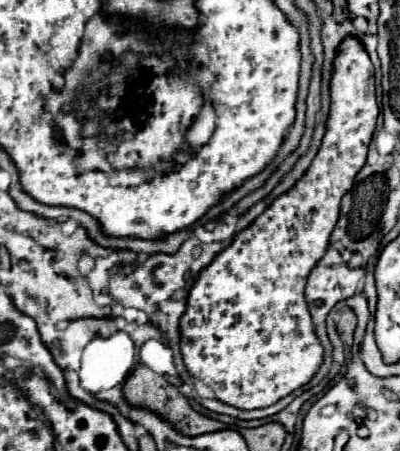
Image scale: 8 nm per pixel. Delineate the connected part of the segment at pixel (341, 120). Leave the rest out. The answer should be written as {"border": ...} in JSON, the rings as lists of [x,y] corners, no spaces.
{"border":[[[349,36],[349,38],[345,38],[341,42],[341,50],[339,50],[333,66],[335,66],[335,72],[333,72],[333,78],[331,78],[331,110],[329,110],[329,120],[327,120],[327,132],[325,132],[323,144],[321,144],[317,156],[313,158],[309,170],[295,184],[295,188],[291,188],[291,192],[279,196],[247,230],[243,230],[243,232],[239,232],[235,236],[233,244],[227,250],[217,254],[215,260],[199,274],[195,286],[189,292],[187,310],[185,310],[183,318],[181,318],[181,354],[183,354],[183,360],[185,360],[185,366],[187,366],[189,374],[193,378],[203,380],[207,386],[211,386],[215,390],[215,396],[221,398],[221,402],[229,402],[231,406],[237,406],[237,408],[243,408],[243,410],[255,410],[255,408],[265,408],[265,406],[275,404],[277,400],[285,398],[293,390],[307,384],[315,376],[319,366],[323,364],[323,346],[321,346],[321,342],[319,342],[319,338],[315,334],[315,328],[313,328],[313,318],[311,318],[311,312],[309,312],[309,306],[307,306],[307,300],[305,300],[305,284],[307,284],[309,272],[315,268],[315,264],[323,258],[323,254],[327,250],[329,236],[331,236],[331,232],[333,232],[333,228],[337,224],[337,218],[339,218],[341,198],[353,186],[357,172],[365,164],[367,146],[369,146],[369,140],[373,136],[377,116],[379,116],[379,106],[377,106],[377,98],[375,98],[375,70],[373,70],[373,64],[371,64],[365,48],[361,46],[361,42],[357,38]]]}

